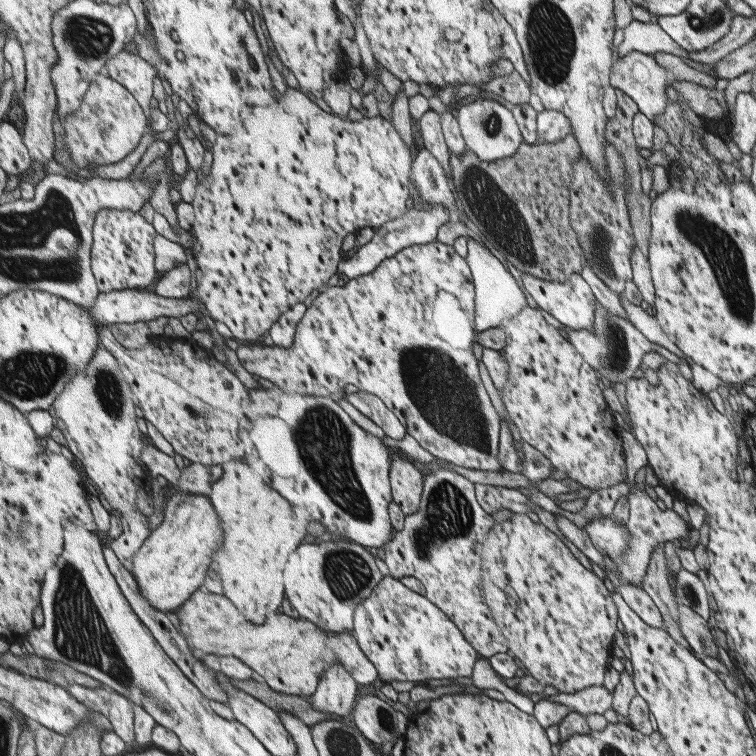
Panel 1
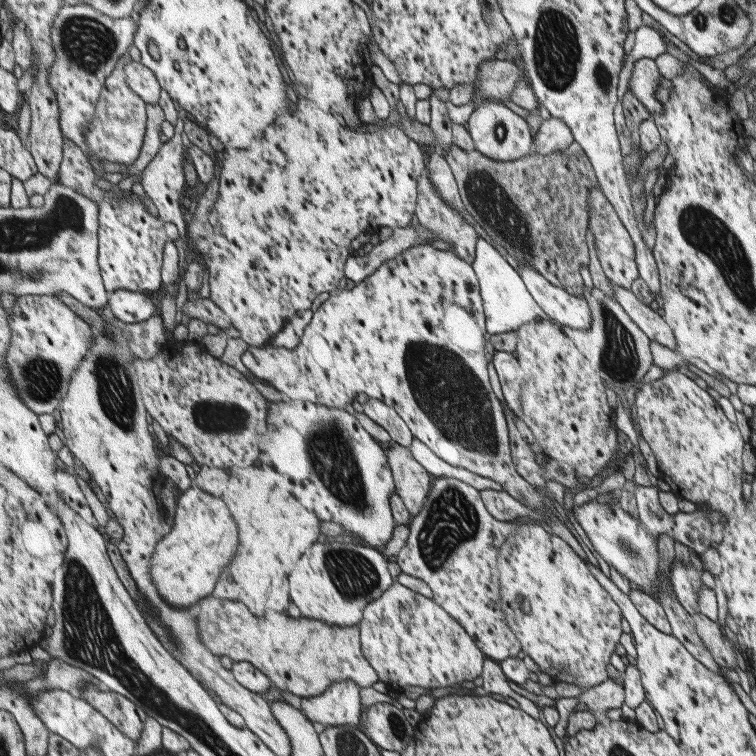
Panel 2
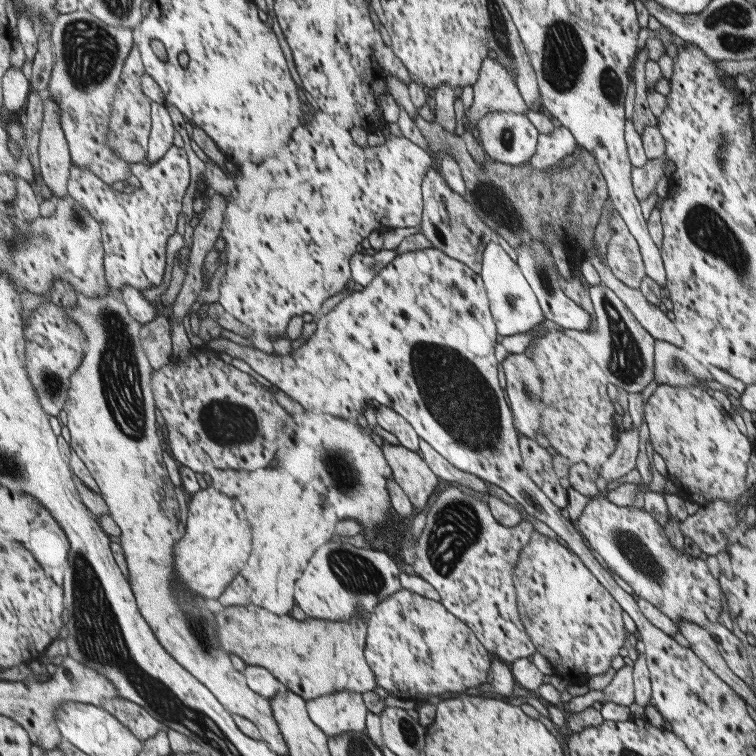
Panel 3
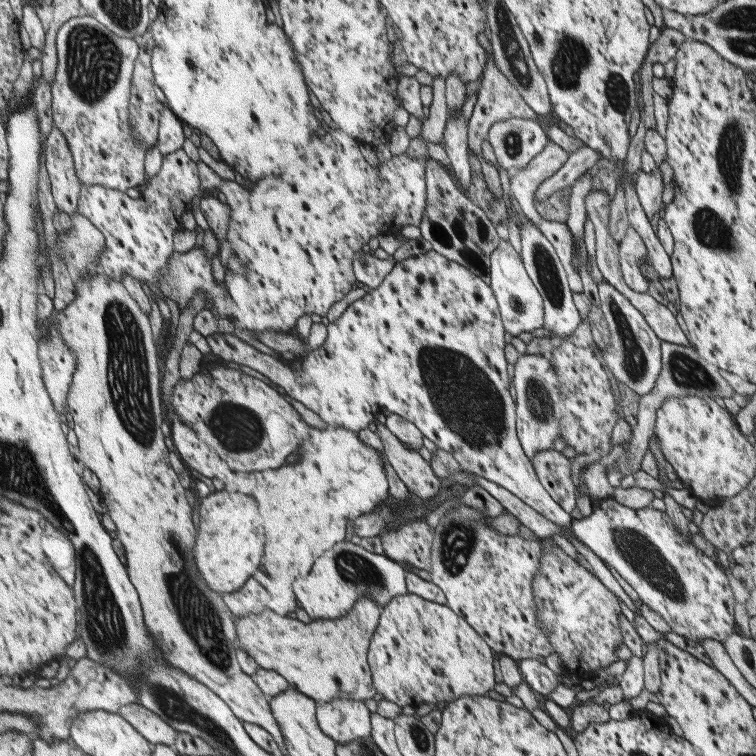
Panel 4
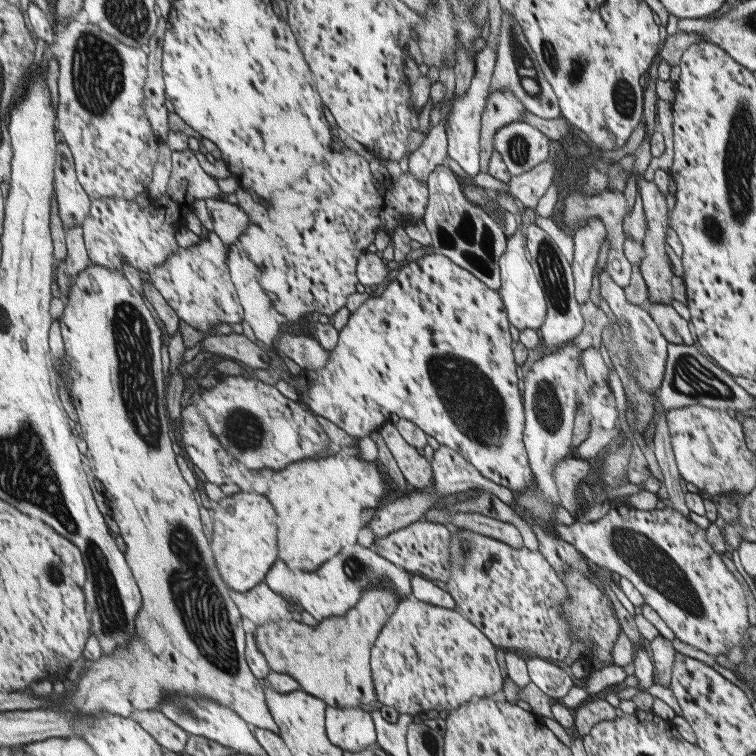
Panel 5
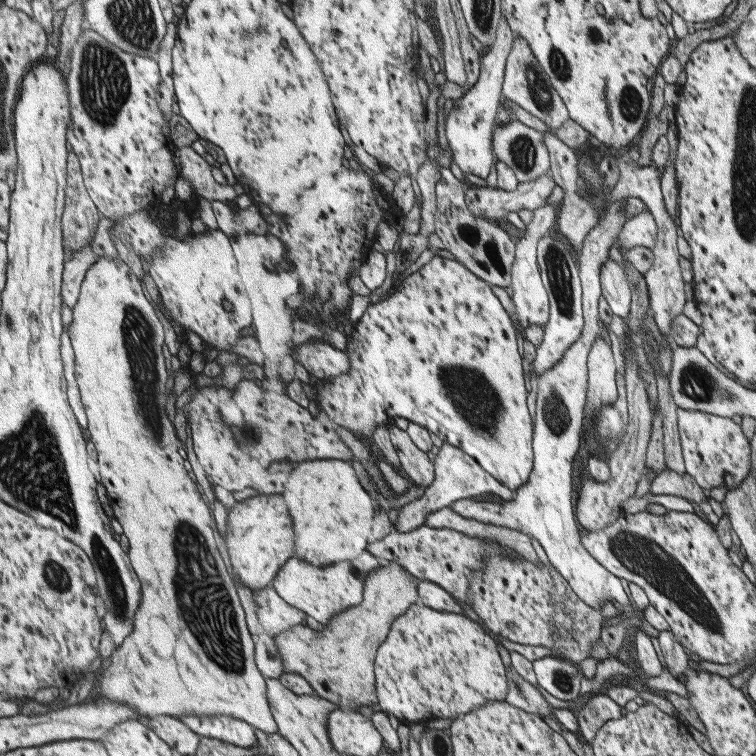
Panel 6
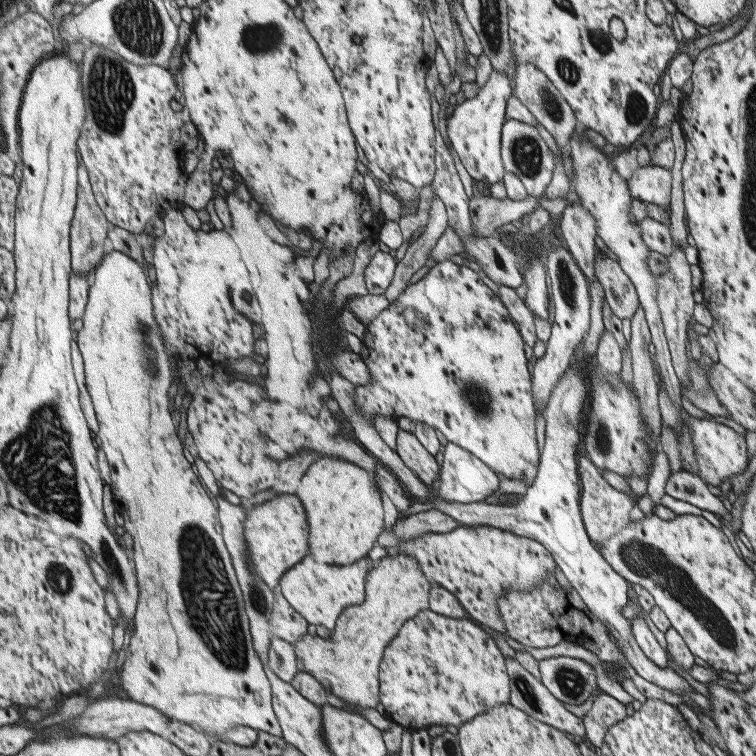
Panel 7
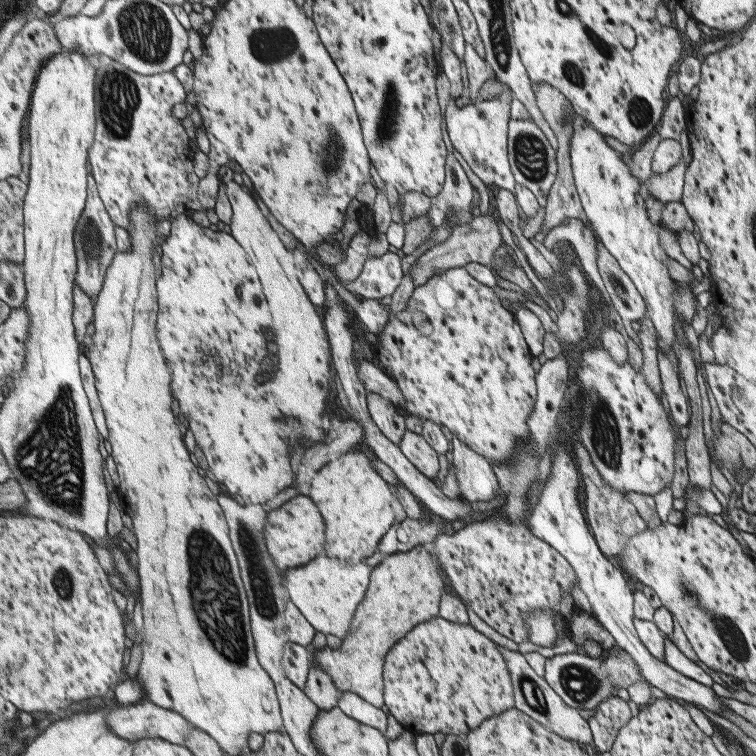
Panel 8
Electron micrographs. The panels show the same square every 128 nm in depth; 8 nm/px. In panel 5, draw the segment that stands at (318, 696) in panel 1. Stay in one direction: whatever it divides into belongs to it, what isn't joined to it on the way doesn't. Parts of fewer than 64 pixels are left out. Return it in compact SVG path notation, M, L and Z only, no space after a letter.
M326 706L326 736L331 744L343 751L359 752L373 746L376 730L371 717L359 707Z

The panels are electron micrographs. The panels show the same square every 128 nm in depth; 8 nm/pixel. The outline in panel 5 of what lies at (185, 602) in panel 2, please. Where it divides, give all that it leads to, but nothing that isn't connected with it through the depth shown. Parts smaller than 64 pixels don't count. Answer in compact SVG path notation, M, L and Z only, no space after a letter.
M243 490L239 494L227 495L217 501L210 501L211 510L215 514L214 524L215 534L211 535L211 548L215 548L215 560L219 566L219 574L223 582L231 587L233 591L247 592L249 588L253 588L255 584L259 584L263 580L263 576L267 574L269 566L275 562L275 552L277 552L277 536L275 536L275 528L271 524L271 520L267 516L275 516L271 504L267 502L265 496L259 494L243 494Z

